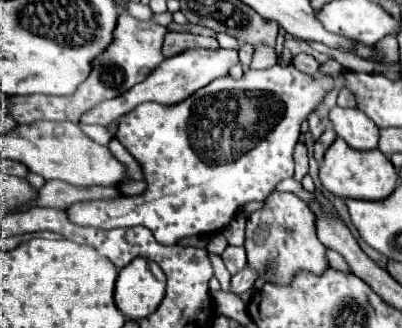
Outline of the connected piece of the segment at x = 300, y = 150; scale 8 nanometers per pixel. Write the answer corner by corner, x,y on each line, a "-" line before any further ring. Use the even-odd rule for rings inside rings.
297,143
295,147
295,179
301,181
309,171
309,165
307,165
307,149
303,143

